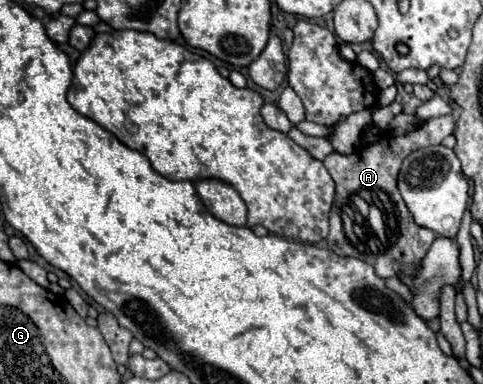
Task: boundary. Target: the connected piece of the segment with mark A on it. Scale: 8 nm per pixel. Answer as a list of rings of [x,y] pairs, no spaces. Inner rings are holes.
[[[452,116],[428,118],[414,132],[408,132],[404,136],[382,136],[382,140],[378,140],[378,142],[374,142],[370,146],[364,146],[360,152],[354,152],[350,156],[342,156],[342,154],[336,154],[336,152],[326,156],[324,166],[330,172],[332,180],[336,182],[336,198],[334,198],[334,206],[332,206],[332,212],[330,212],[330,232],[326,236],[328,248],[332,252],[336,252],[338,256],[354,256],[354,258],[374,266],[374,270],[382,278],[414,276],[422,268],[422,258],[430,250],[436,234],[430,232],[428,228],[418,228],[414,224],[414,220],[412,220],[412,216],[410,216],[398,188],[396,188],[396,178],[398,178],[398,172],[400,172],[402,160],[406,156],[410,156],[414,150],[440,144],[446,136],[452,134],[452,128],[454,128]],[[370,204],[374,204],[374,206],[378,206],[382,210],[382,218],[384,218],[384,238],[382,240],[378,238],[378,234],[368,224],[368,208],[370,208]]]

